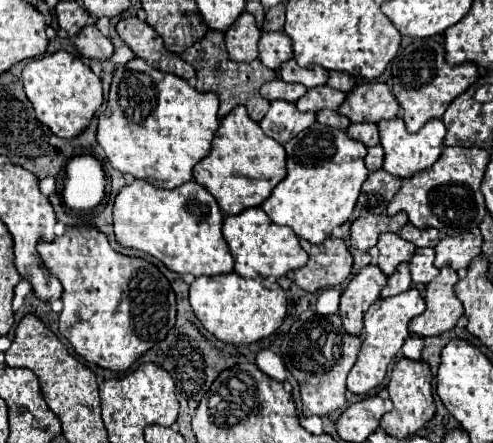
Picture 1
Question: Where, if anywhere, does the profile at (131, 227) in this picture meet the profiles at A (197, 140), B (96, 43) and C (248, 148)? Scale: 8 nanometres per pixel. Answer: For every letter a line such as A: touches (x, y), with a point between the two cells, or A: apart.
A: touches (160, 187)
B: apart
C: touches (211, 195)

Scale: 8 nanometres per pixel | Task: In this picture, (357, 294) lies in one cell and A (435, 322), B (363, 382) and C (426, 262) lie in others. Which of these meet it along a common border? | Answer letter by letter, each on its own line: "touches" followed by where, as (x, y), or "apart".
A: apart
B: touches (366, 312)
C: apart

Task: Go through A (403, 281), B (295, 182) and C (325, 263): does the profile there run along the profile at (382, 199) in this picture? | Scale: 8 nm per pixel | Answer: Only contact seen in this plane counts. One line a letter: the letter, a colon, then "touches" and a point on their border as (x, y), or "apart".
A: apart
B: touches (361, 187)
C: apart

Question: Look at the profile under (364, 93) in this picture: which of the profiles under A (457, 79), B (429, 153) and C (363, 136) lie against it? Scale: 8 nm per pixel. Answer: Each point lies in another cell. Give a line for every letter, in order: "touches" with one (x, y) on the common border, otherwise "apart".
A: touches (395, 98)
B: touches (387, 119)
C: touches (365, 121)

